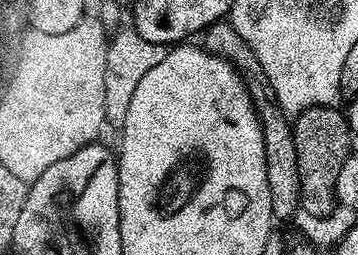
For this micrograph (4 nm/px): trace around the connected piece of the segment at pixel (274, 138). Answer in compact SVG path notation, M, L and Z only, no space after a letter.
M218 21L211 24L205 28L203 38L205 38L203 40L205 50L210 51L212 55L223 57L245 80L249 96L253 98L253 106L257 108L257 114L261 117L273 218L277 221L292 220L301 206L301 189L299 187L299 161L295 157L295 141L290 120L277 106L277 98L273 96L267 73L263 73L263 65L259 65L259 57L252 47L247 45L247 41L243 41L243 37L239 37L239 33L235 33L232 23Z

